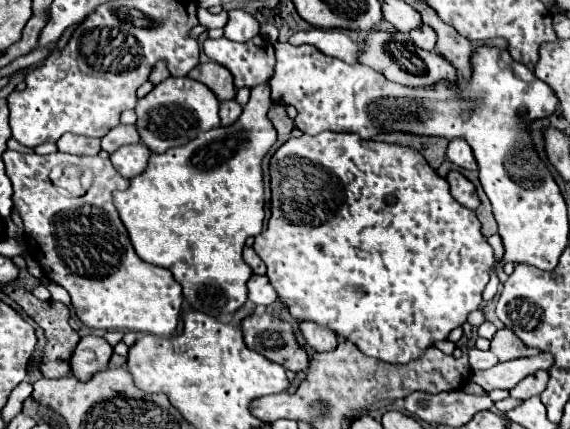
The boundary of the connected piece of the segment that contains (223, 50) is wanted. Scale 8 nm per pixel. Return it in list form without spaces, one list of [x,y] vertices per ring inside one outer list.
[[[261,35],[245,43],[229,41],[225,37],[205,39],[203,51],[211,61],[233,73],[235,87],[255,87],[267,83],[273,75],[275,51],[273,45]]]

